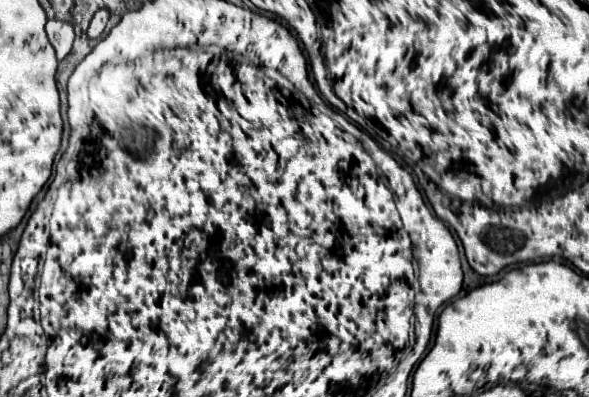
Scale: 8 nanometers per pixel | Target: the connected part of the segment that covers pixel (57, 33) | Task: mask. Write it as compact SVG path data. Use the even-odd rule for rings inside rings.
M50 19L46 23L46 33L48 33L48 39L50 39L54 51L56 51L58 61L62 61L70 53L70 45L74 43L74 29L72 29L72 25L64 23L64 21Z

